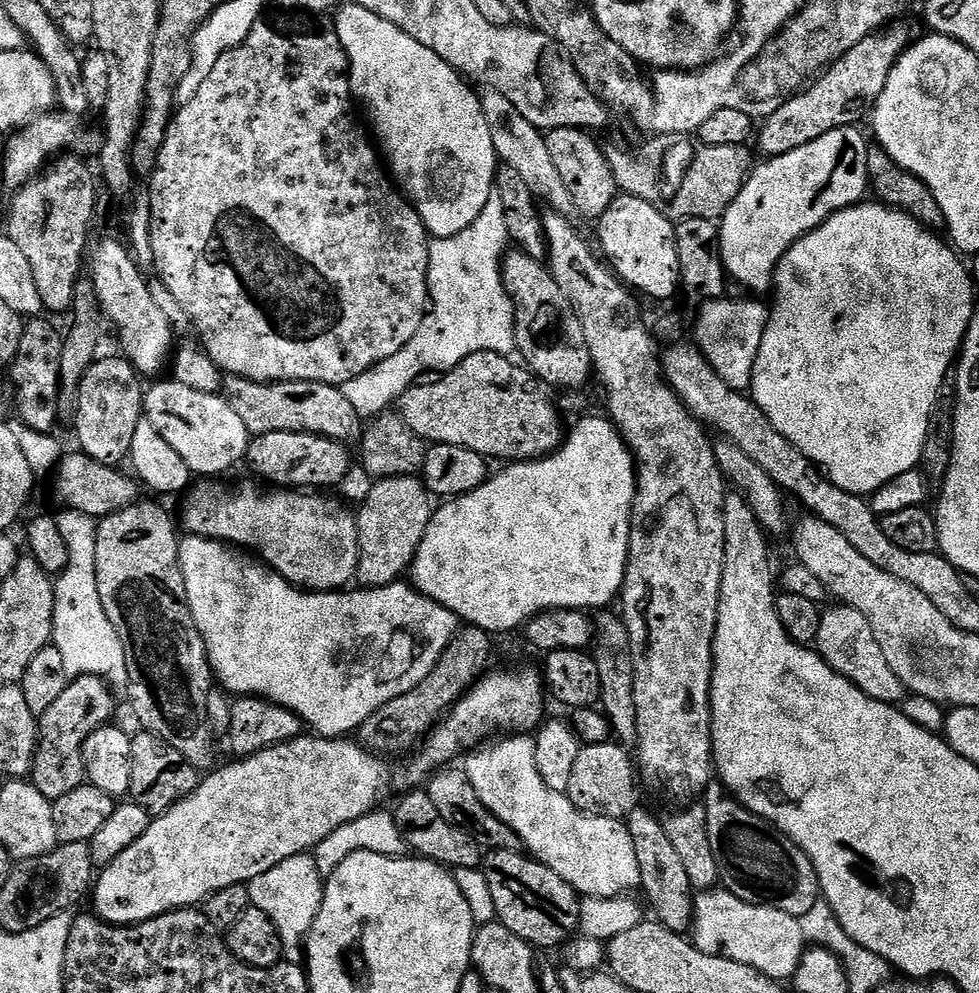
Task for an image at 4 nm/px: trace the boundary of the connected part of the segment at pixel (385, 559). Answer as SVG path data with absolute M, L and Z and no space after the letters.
M395 476L376 480L373 485L360 512L355 513L360 551L355 583L364 590L397 583L403 577L400 575L411 569L434 511L433 497L424 487L423 479L416 476Z

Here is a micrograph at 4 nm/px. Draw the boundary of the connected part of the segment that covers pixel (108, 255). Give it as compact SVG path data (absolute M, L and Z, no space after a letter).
M112 236L93 239L86 249L86 272L96 291L101 313L120 335L119 351L124 359L134 365L141 377L156 378L163 368L165 371L166 361L174 352L172 324L167 314L160 309L155 294L148 289L144 281L145 273L132 259L131 251L121 241L120 244Z

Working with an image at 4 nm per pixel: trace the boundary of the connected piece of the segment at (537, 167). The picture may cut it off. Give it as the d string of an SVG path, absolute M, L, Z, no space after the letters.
M492 88L483 89L479 97L482 114L486 114L486 126L490 126L490 139L494 141L499 163L518 170L526 186L530 186L532 195L543 203L545 200L555 211L561 214L575 213L576 207L570 198L570 190L566 190L566 182L562 182L562 177L558 175L558 170L550 159L545 133L526 122L526 118L522 118L522 113L504 95L498 94Z

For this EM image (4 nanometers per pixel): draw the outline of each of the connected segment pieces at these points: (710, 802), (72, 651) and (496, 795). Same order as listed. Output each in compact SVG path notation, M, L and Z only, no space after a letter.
M709 784L702 794L702 805L719 879L724 882L729 880L732 883L729 884L731 891L736 895L758 904L768 904L774 910L782 910L782 914L790 914L797 918L809 913L814 904L822 899L820 879L808 855L792 839L781 834L774 825L767 824L761 816L755 816L749 808L741 806L723 784Z
M64 510L61 513L56 516L56 521L58 530L62 530L62 538L66 541L66 550L70 550L70 562L66 570L54 580L56 597L52 644L62 654L69 678L97 676L113 689L123 689L128 683L126 650L118 630L114 630L110 618L106 618L106 610L98 594L97 521L77 512Z
M508 734L467 753L462 767L470 778L470 786L474 786L478 798L482 798L482 806L506 822L506 826L518 834L525 849L540 863L554 870L558 878L570 882L570 886L574 886L581 897L614 898L635 893L640 886L640 871L638 854L634 854L634 842L630 842L627 823L624 820L587 816L576 809L567 794L550 790L550 786L542 782L542 774L538 774L538 762L534 762L535 749L536 741L531 735Z

